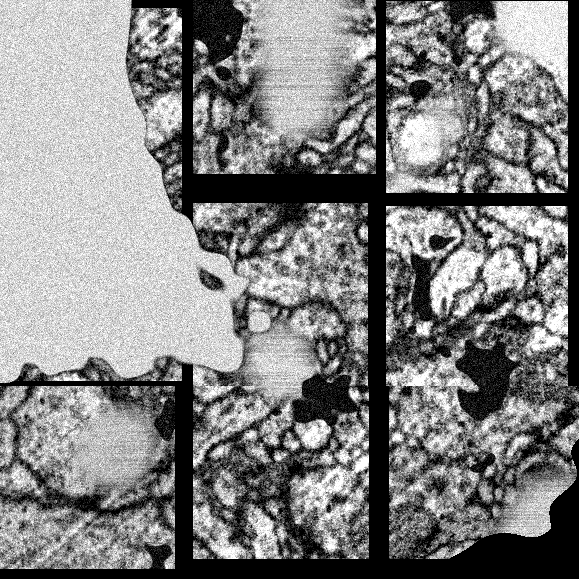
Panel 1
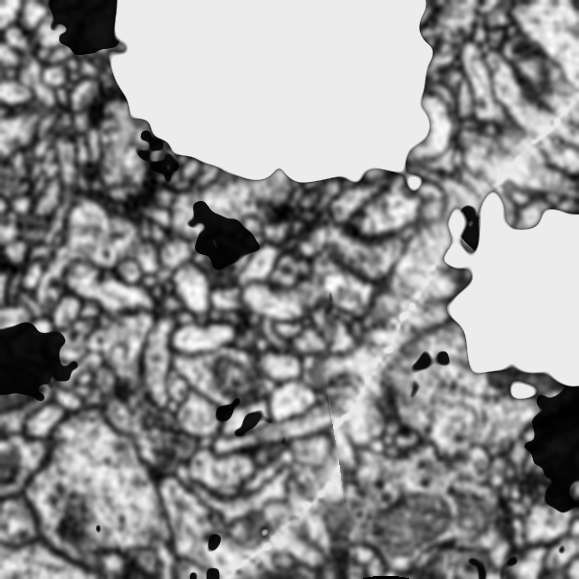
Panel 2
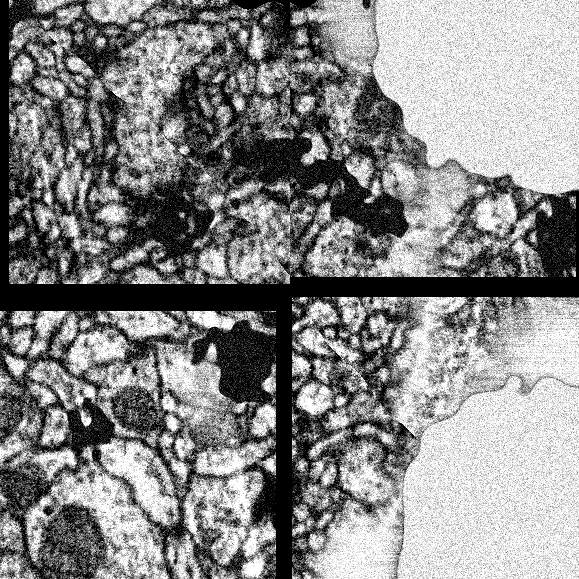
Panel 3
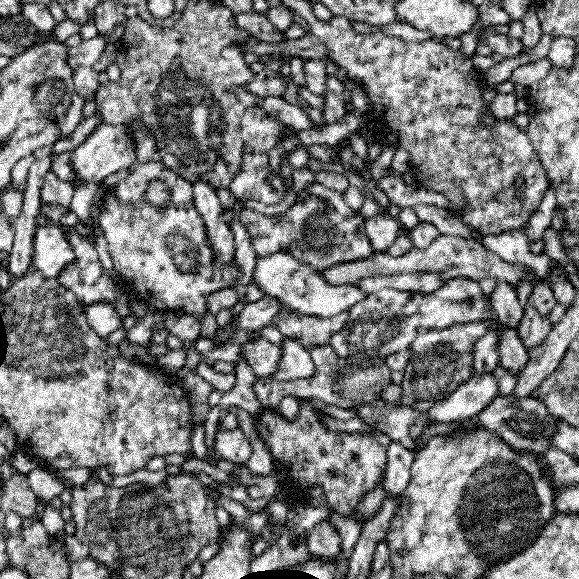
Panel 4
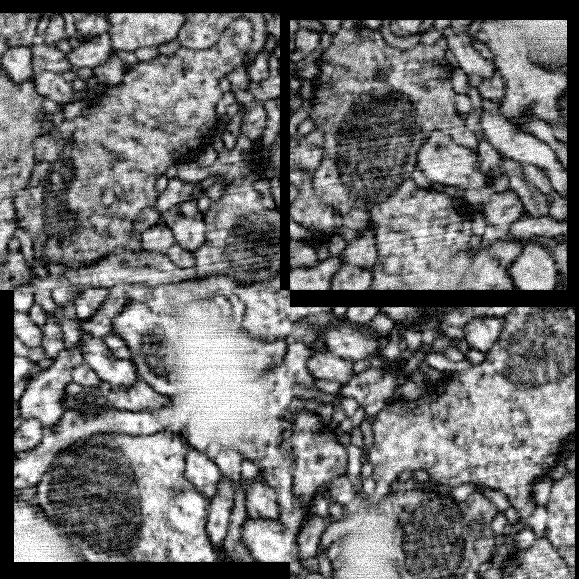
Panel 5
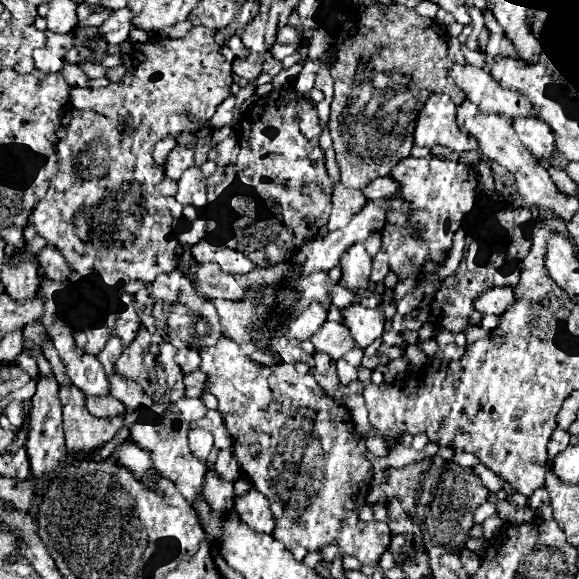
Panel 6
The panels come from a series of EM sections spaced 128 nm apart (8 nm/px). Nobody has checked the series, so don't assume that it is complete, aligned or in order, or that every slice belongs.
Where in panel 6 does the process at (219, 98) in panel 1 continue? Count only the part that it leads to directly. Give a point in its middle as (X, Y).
(279, 11)

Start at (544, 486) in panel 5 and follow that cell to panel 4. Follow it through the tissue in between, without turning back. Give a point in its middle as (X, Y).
(43, 484)

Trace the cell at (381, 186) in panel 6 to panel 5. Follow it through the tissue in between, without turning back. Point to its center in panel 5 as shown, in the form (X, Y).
(360, 219)

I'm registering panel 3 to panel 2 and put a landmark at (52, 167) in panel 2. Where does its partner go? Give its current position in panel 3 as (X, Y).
(73, 159)

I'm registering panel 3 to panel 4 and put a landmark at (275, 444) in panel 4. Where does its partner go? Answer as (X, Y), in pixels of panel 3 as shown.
(315, 475)

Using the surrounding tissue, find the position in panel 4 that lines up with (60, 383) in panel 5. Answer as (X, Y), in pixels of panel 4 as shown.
(531, 400)

